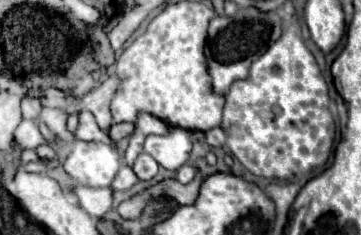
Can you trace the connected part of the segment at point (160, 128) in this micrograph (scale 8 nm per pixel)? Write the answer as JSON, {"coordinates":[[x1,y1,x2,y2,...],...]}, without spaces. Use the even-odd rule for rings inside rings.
{"coordinates":[[140,112,136,122,134,122,134,132,130,136,130,144,128,144,128,150,124,154,124,162,128,166,134,164,136,156,142,152,142,144,144,144,144,138,148,134,168,134,170,132,170,126,166,122,162,122,160,118,152,116,152,114,144,114]]}

